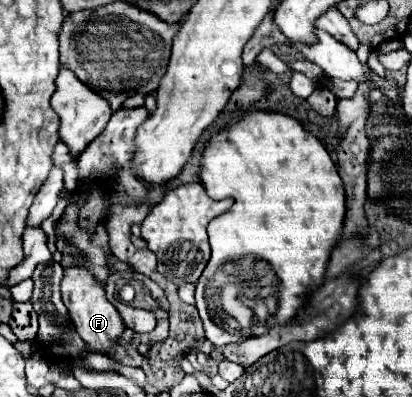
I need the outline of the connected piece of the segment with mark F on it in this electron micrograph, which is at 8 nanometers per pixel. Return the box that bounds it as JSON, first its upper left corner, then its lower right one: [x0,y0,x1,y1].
[61,268,125,354]

